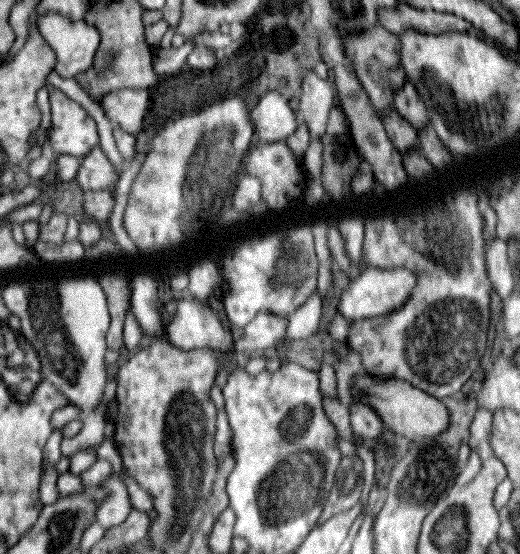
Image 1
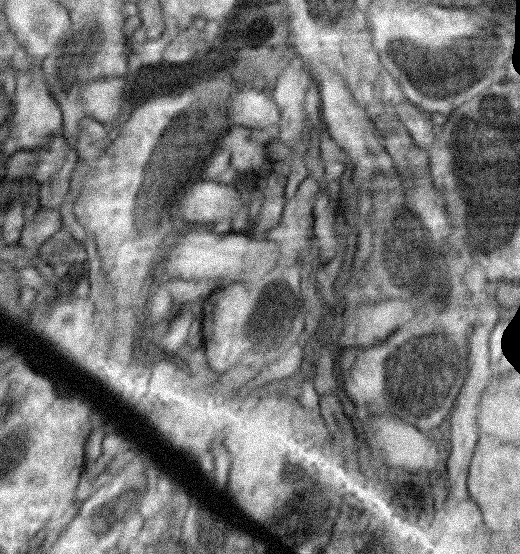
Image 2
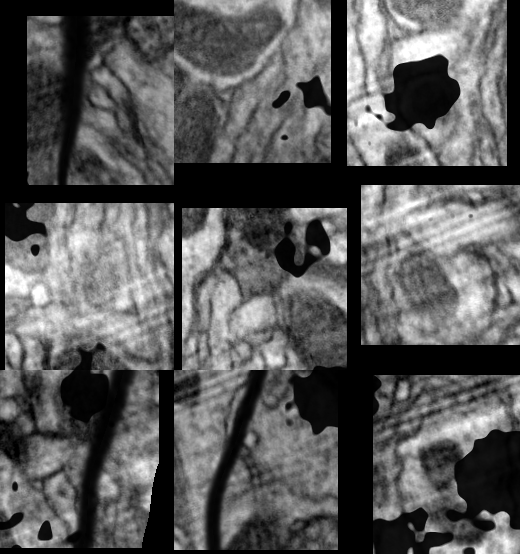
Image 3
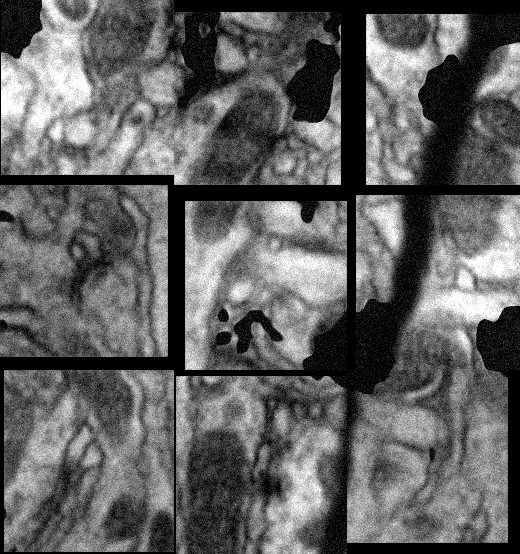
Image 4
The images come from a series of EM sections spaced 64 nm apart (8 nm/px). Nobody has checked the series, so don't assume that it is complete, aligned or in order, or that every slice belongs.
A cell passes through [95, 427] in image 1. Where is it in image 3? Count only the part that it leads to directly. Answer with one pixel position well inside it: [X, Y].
[100, 119]

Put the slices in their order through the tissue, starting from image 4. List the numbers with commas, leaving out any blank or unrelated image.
4, 3, 2, 1

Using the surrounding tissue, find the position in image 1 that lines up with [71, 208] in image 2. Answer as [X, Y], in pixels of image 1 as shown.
[113, 217]

